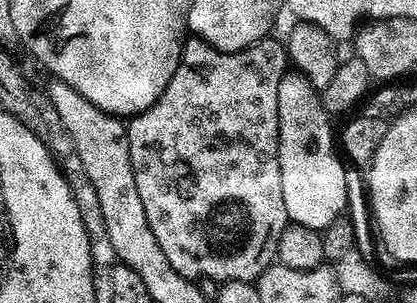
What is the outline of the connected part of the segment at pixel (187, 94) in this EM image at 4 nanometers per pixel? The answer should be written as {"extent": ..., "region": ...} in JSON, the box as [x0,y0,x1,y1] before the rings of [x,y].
{"extent":[126,36,288,284],"region":[[[190,36],[182,44],[182,59],[168,80],[168,88],[144,111],[129,119],[126,135],[128,136],[128,152],[132,156],[132,168],[136,176],[136,192],[140,192],[140,201],[144,203],[144,216],[148,216],[148,228],[156,235],[156,241],[168,256],[168,264],[180,272],[180,276],[191,280],[198,277],[211,278],[214,284],[223,282],[254,282],[269,266],[275,265],[280,244],[280,232],[288,224],[284,208],[284,184],[280,184],[280,160],[278,159],[278,109],[276,108],[276,92],[280,88],[280,80],[288,73],[288,55],[285,45],[274,36],[261,38],[248,48],[225,54],[222,50],[212,48],[200,37]]]}

